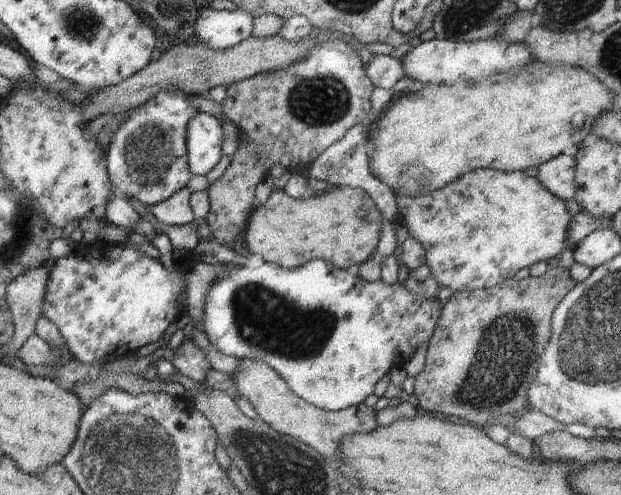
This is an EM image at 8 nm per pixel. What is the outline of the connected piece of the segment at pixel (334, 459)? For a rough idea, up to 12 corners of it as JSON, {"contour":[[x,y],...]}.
{"contour":[[237,360],[233,396],[341,470],[339,442],[375,432],[364,403],[317,408],[264,362]]}

